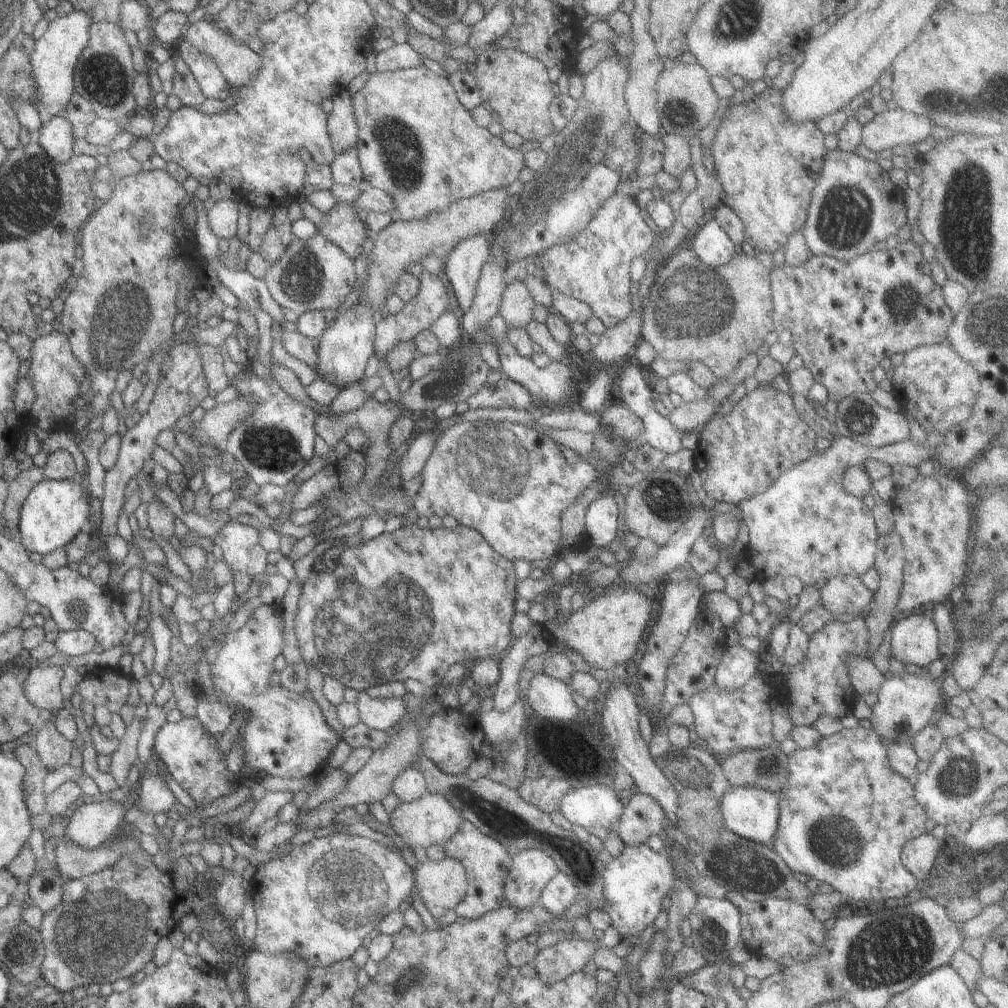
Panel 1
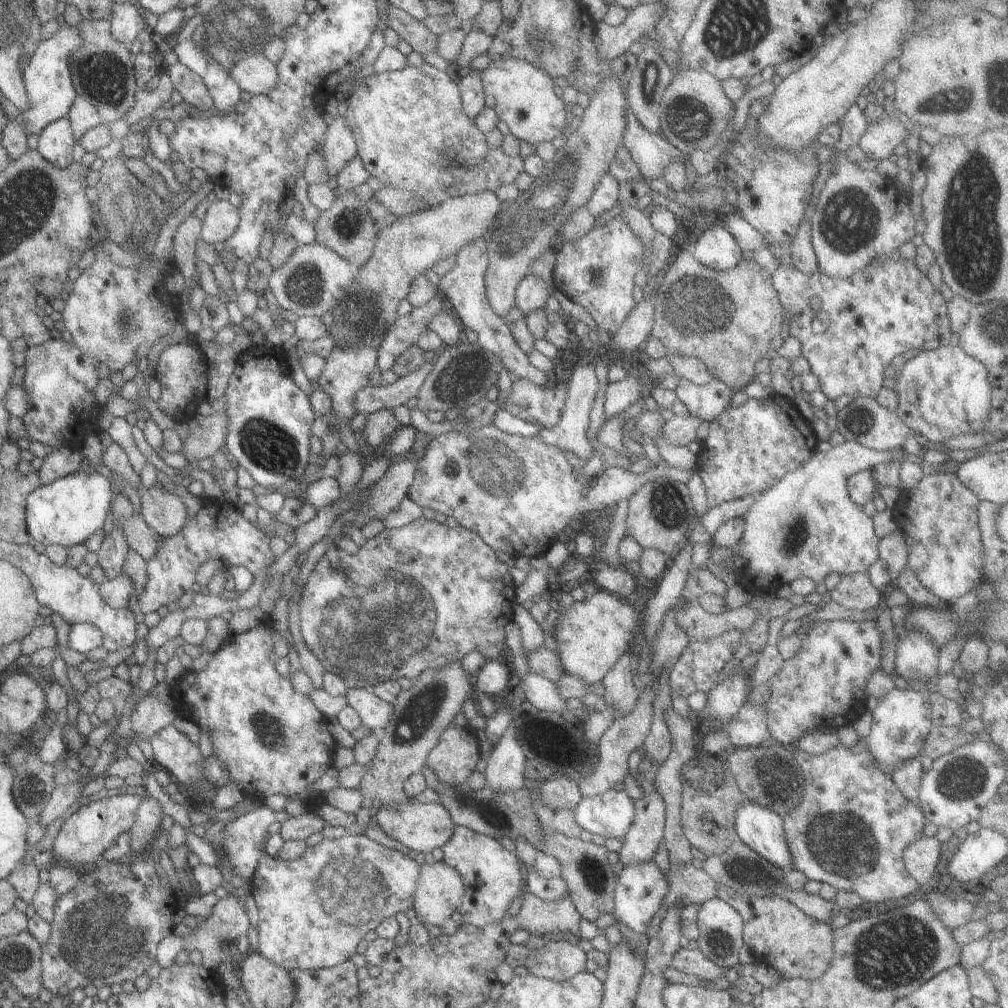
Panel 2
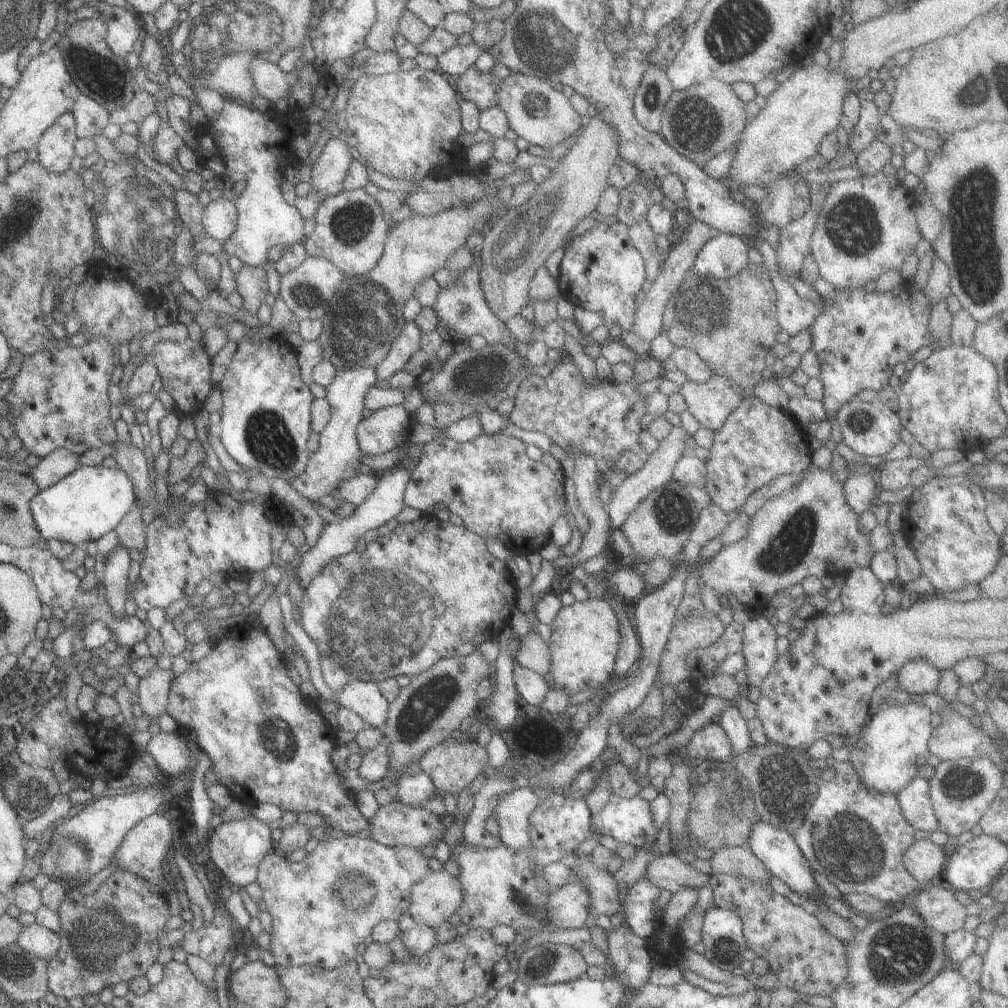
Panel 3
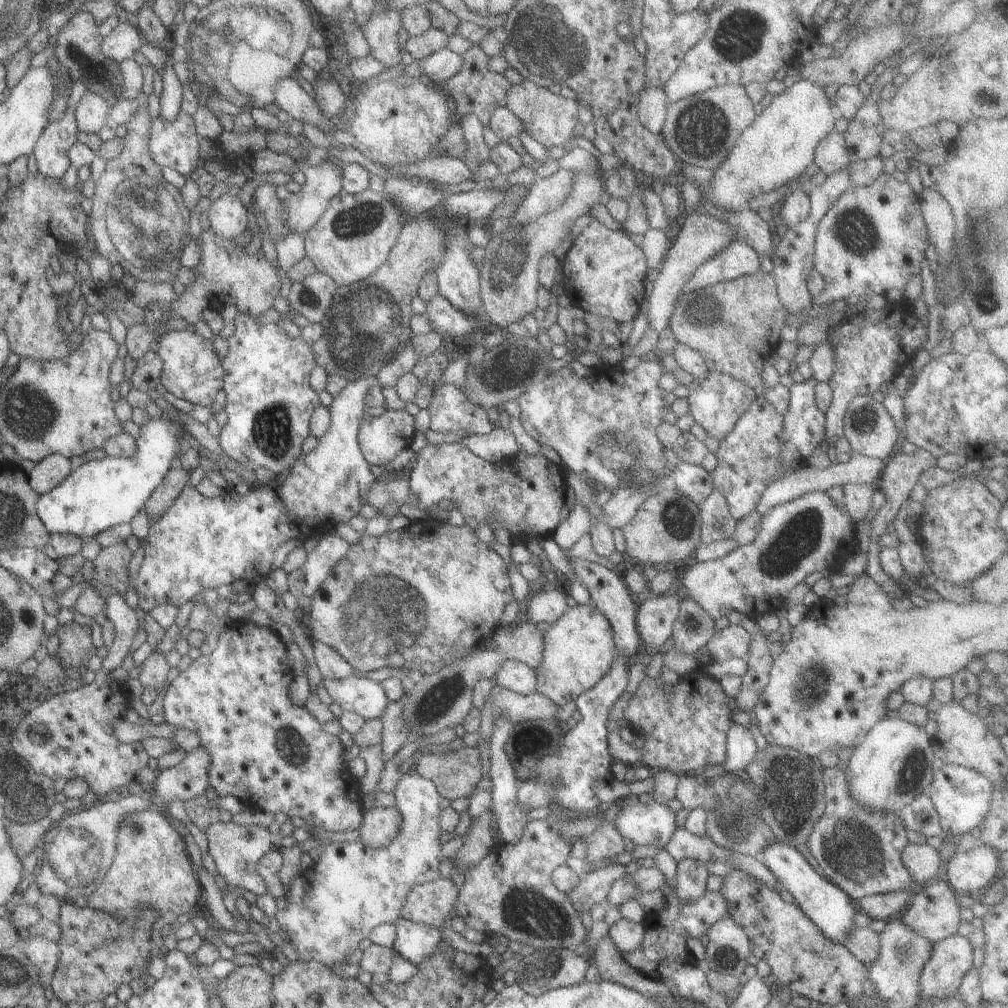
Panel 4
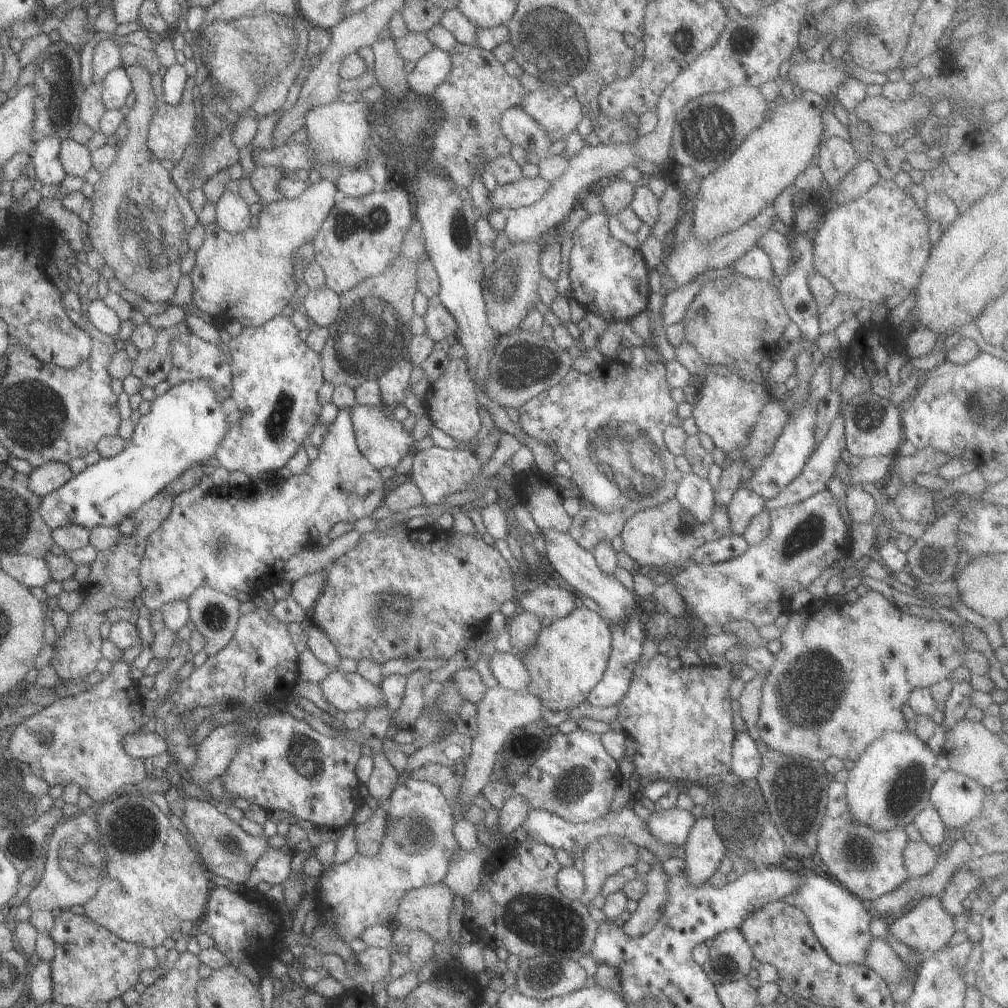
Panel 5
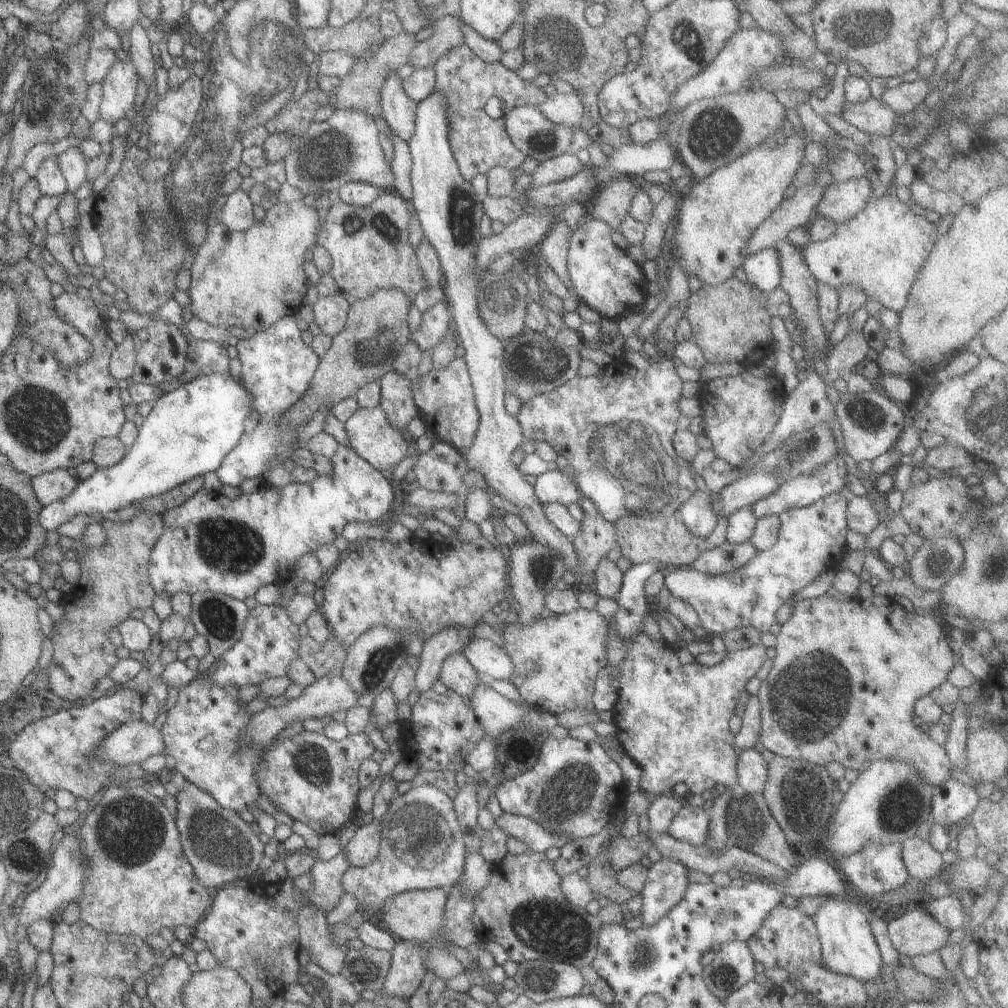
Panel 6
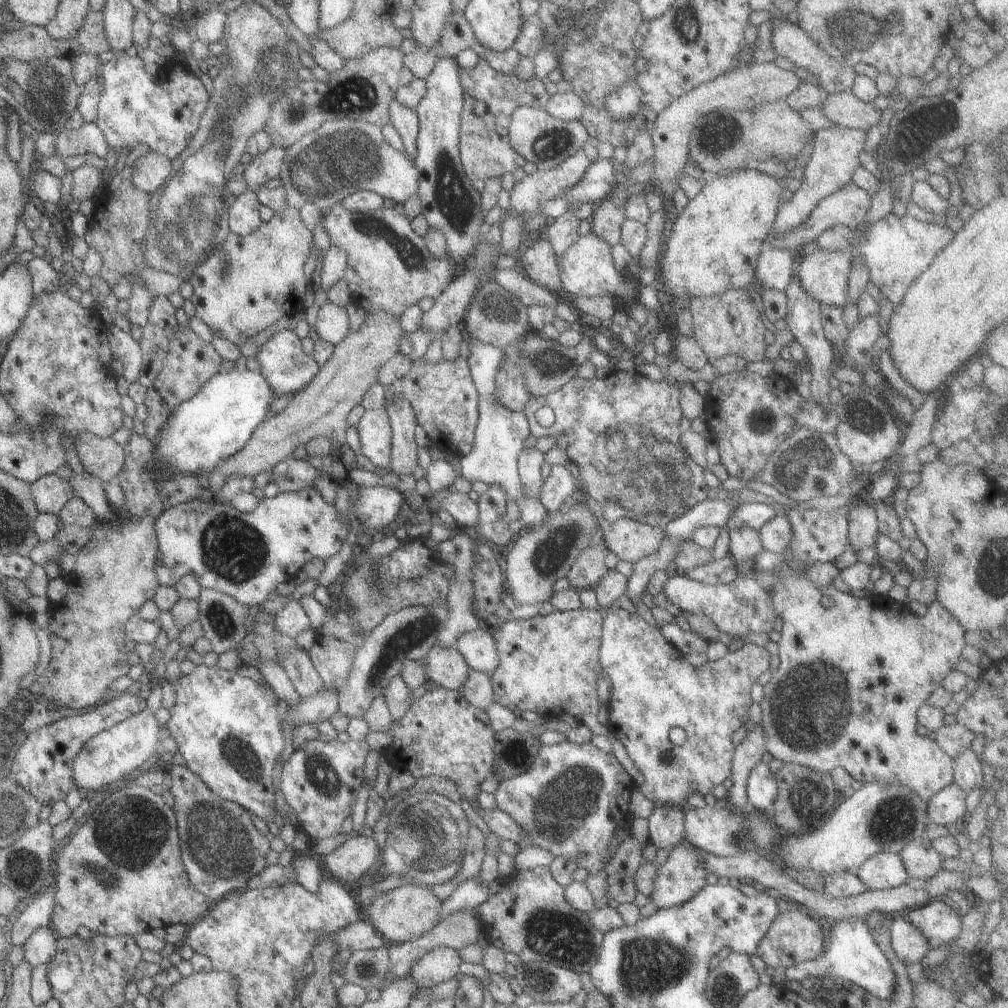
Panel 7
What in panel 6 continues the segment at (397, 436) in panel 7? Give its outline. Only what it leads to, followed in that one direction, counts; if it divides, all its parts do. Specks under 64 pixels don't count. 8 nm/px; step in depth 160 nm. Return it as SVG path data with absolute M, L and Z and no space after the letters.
M391 370L377 381L380 386L378 405L385 413L387 422L404 436L405 426L409 420L418 416L418 410L412 399L410 382L407 377Z

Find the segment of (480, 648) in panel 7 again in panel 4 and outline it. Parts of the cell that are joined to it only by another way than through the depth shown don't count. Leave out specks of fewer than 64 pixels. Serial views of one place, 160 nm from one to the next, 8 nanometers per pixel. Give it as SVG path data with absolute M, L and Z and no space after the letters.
M505 659L492 679L495 685L520 695L535 692L536 676L533 669L513 659Z

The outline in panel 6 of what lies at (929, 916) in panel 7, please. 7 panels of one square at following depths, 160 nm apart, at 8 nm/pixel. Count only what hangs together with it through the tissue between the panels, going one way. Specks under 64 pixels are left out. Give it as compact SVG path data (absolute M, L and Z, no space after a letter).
M950 892L945 897L922 901L923 908L935 919L935 922L944 926L949 932L965 925L967 910L961 907L958 895L959 893Z

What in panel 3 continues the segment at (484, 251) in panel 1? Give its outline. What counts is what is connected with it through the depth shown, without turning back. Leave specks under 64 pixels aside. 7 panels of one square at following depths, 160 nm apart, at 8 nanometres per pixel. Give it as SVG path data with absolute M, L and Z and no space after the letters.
M482 230L472 231L466 238L463 246L466 246L472 254L474 261L469 269L461 269L458 277L453 284L440 287L431 308L438 318L439 325L447 326L451 333L457 338L467 339L472 334L479 334L487 343L503 343L513 350L518 349L522 353L522 347L519 346L507 332L505 323L500 321L486 305L483 299L482 288L480 287L480 278L478 270L480 268L480 251L482 250Z

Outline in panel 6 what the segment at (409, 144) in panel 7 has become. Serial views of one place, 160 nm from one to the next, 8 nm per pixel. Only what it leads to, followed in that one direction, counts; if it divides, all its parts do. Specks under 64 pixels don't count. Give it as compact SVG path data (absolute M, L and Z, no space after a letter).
M396 72L390 73L380 88L380 112L391 134L407 142L414 131L413 102L402 89Z

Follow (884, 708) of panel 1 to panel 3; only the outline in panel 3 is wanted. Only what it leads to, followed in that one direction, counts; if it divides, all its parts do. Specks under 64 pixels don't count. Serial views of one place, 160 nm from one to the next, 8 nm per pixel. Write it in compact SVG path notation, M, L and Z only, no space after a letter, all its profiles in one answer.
M909 701L888 706L870 717L863 733L850 742L849 749L851 766L865 788L895 796L913 777L919 776L917 770L926 764L928 756L926 744L932 731L931 714L930 705Z

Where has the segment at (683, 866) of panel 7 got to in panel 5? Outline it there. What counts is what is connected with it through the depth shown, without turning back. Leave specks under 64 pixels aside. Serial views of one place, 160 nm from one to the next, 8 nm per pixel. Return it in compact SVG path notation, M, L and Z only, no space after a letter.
M659 860L640 876L645 885L644 893L637 901L635 911L620 927L622 933L631 938L645 934L658 921L668 895L666 882L669 877L663 871Z

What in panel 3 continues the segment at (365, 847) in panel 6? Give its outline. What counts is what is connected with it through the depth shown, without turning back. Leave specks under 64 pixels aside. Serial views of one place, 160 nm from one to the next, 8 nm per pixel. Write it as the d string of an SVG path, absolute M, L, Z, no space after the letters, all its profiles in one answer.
M397 800L390 803L379 805L379 808L368 818L369 843L384 845L385 847L394 847L395 845L407 845L417 850L422 850L429 842L437 840L439 842L445 826L442 823L441 816L429 812L428 809L421 807L412 807L401 804Z

